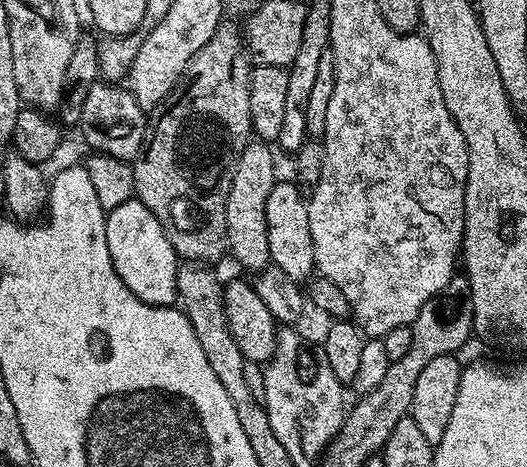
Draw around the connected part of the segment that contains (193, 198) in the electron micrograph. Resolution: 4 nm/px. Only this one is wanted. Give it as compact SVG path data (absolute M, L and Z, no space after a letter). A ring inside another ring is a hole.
M221 29L214 37L210 37L210 41L206 41L206 45L202 45L202 49L198 49L198 53L192 55L184 71L184 78L160 104L158 111L161 115L153 127L151 124L146 142L132 163L135 198L146 205L154 217L158 217L177 256L189 263L216 265L228 251L226 201L230 193L230 181L234 181L234 169L253 134L250 89L254 67L248 64L249 56L241 36L237 32L236 35Z

